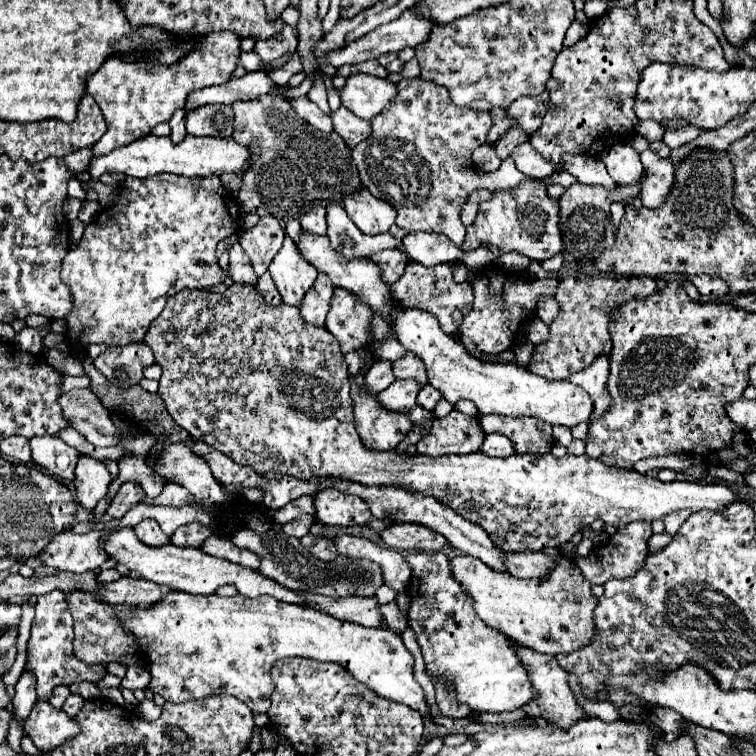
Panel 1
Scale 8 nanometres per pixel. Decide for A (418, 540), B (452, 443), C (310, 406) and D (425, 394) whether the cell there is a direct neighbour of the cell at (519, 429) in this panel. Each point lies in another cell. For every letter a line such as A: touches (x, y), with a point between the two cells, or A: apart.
A: apart
B: touches (480, 426)
C: touches (532, 453)
D: apart

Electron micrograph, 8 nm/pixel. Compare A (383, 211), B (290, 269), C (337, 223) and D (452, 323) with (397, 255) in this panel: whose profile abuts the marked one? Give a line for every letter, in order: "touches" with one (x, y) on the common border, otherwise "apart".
A: apart
B: apart
C: touches (383, 249)
D: touches (402, 274)

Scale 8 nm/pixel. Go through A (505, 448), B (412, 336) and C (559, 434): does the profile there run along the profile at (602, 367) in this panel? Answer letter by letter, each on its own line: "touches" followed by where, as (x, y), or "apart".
A: apart
B: touches (586, 393)
C: apart

